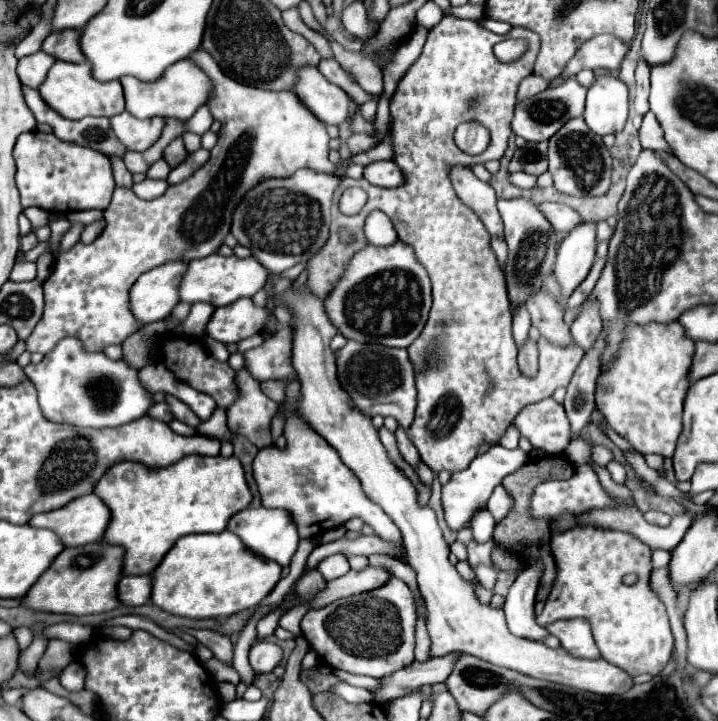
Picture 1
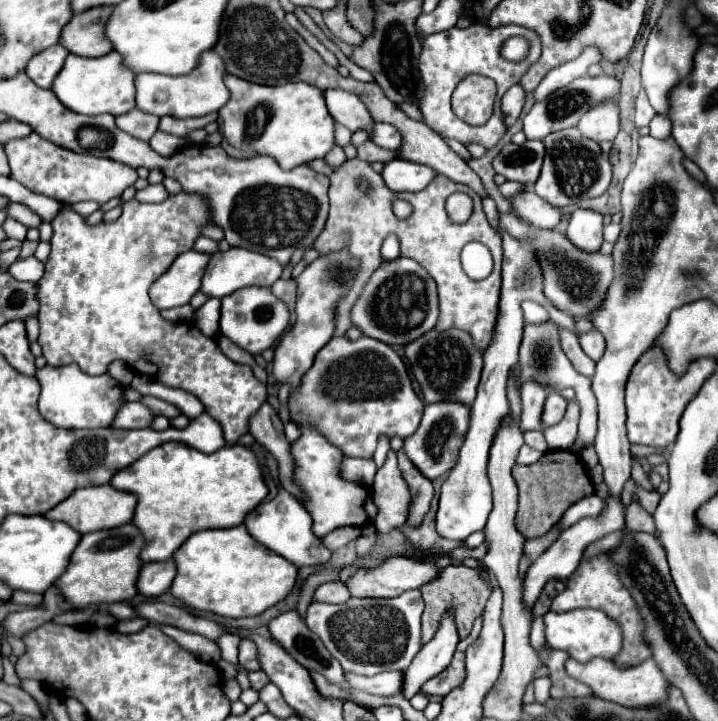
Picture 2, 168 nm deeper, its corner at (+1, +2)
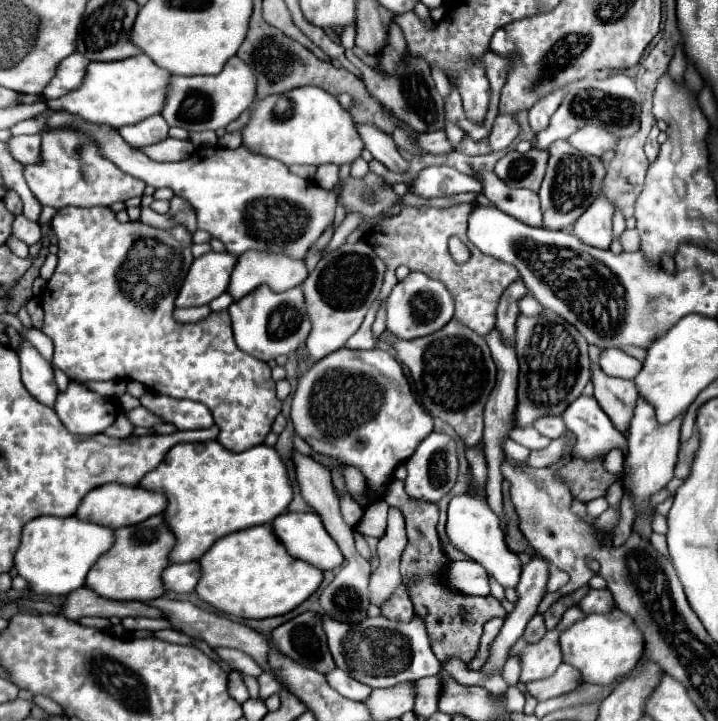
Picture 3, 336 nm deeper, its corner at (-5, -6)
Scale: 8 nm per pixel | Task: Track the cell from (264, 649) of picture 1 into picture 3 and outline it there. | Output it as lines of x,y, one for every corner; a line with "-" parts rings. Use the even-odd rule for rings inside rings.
215,648
215,652
233,668
233,670
239,670
243,674
249,674
253,678
257,678
263,670
261,666
247,654
243,654
241,650
233,650
233,648

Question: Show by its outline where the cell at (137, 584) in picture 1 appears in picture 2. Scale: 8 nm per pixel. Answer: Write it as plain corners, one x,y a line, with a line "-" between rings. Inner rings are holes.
173,560
169,562
149,562
141,568
137,586
145,596
159,596
171,588
171,582
177,574
177,566

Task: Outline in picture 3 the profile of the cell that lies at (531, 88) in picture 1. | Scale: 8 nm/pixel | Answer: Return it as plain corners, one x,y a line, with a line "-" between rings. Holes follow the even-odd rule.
499,114
489,136
491,150
505,150
519,136
519,122
513,114

